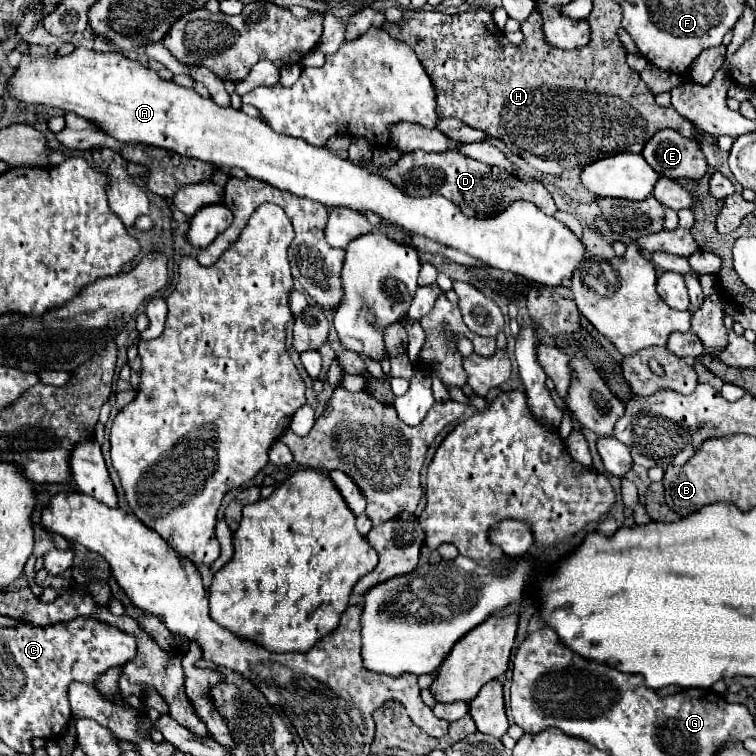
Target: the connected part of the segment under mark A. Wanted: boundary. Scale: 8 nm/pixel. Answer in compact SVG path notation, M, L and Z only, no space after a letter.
M77 47L71 55L53 59L23 55L17 73L9 79L9 93L23 103L73 111L83 119L95 121L121 143L145 143L169 149L223 169L239 167L253 179L323 203L325 207L369 209L381 219L395 221L417 235L465 251L489 267L511 271L541 285L557 287L567 279L571 281L573 271L585 261L583 241L561 221L545 215L529 201L511 203L497 217L475 219L465 217L459 207L441 195L423 199L409 197L389 181L355 167L347 159L331 155L325 147L275 133L261 119L253 119L233 107L219 107L211 97L205 99L195 89L163 81L157 71L121 53L97 53Z

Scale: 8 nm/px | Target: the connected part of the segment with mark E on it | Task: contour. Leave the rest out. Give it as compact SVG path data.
M673 129L657 131L641 155L661 177L701 179L707 173L707 161L699 143Z

